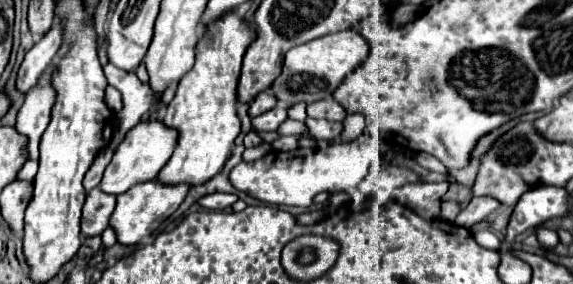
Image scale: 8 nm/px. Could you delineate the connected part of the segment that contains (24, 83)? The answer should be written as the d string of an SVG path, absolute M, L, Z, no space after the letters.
M56 21L46 35L42 35L36 45L26 53L26 59L18 71L18 79L16 85L20 91L28 91L30 87L34 87L42 75L42 71L46 71L46 67L50 67L50 63L54 61L54 57L58 55L60 47L62 47L62 39L64 39L64 23Z

